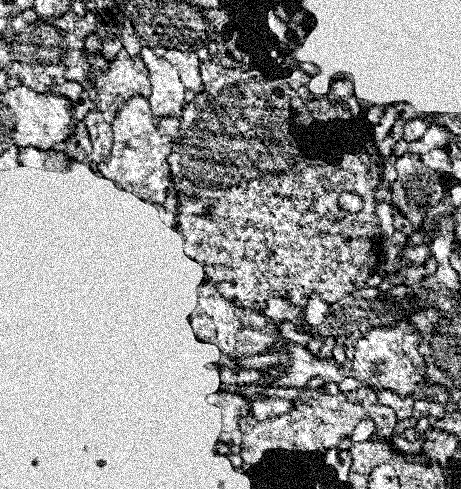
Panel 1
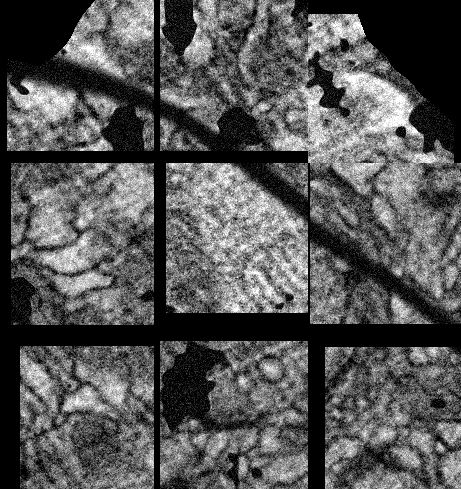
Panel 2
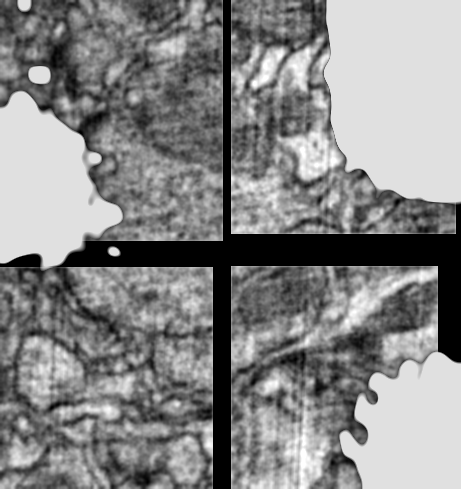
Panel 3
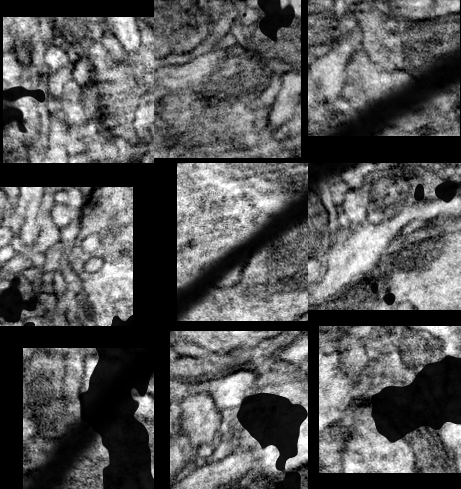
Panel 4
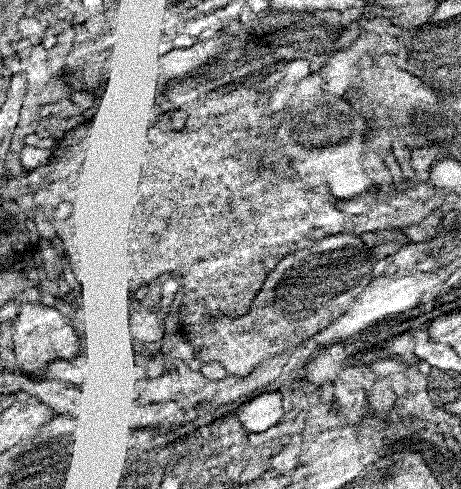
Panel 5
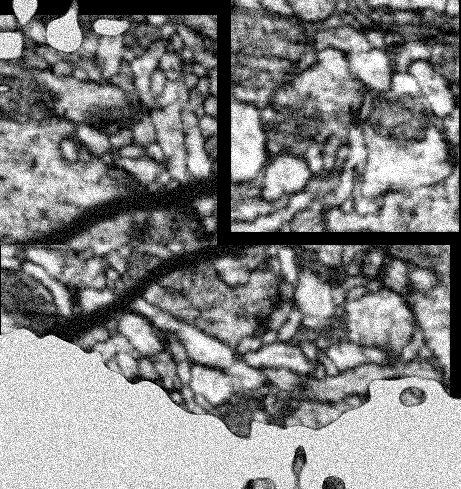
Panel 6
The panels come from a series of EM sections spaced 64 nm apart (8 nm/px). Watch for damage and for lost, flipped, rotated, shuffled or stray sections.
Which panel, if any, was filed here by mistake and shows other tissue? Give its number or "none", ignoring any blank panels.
none

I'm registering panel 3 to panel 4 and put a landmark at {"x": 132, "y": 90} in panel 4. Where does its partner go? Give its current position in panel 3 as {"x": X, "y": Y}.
{"x": 102, "y": 47}

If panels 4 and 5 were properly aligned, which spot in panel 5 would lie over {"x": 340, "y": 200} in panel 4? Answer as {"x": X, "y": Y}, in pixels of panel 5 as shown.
{"x": 393, "y": 251}

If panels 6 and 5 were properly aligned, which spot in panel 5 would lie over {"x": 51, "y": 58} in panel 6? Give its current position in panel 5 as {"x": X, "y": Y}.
{"x": 193, "y": 32}

